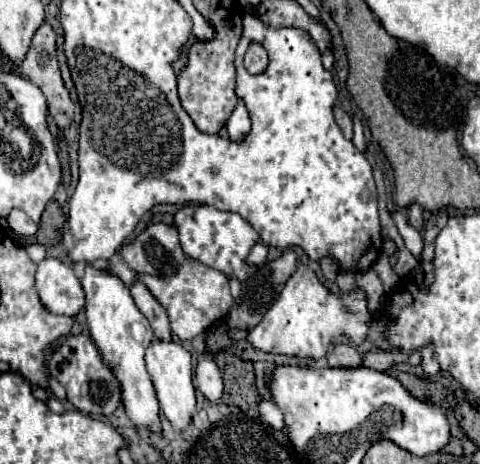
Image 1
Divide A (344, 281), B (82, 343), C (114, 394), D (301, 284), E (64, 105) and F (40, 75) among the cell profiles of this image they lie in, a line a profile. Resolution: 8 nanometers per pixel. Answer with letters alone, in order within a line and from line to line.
A
B C
D
E F

